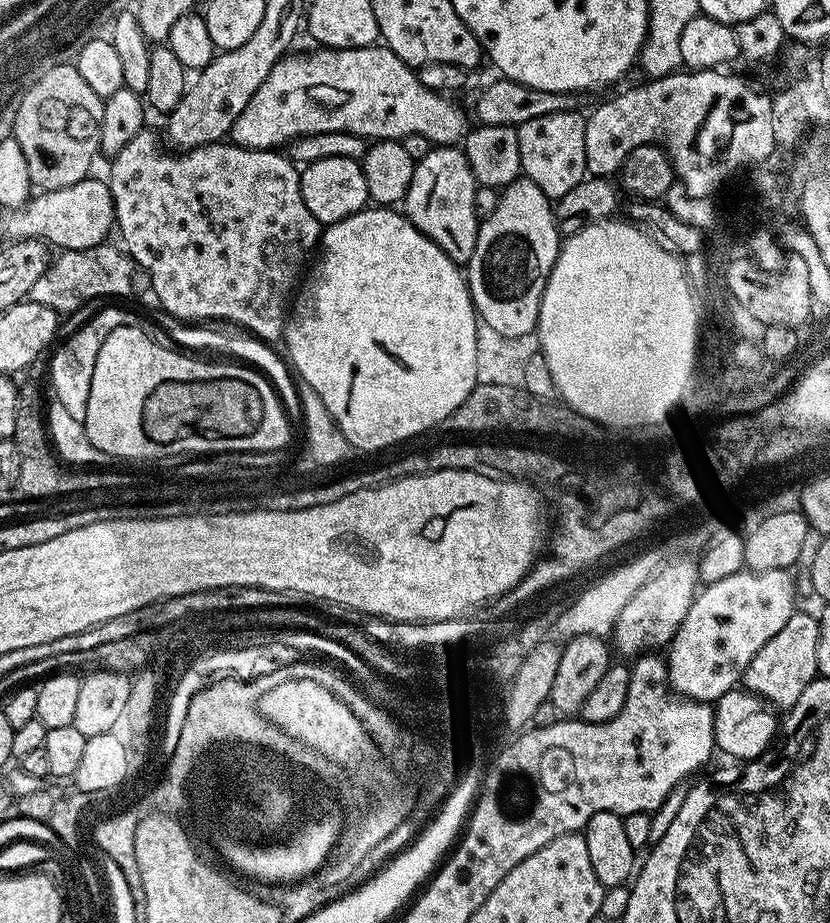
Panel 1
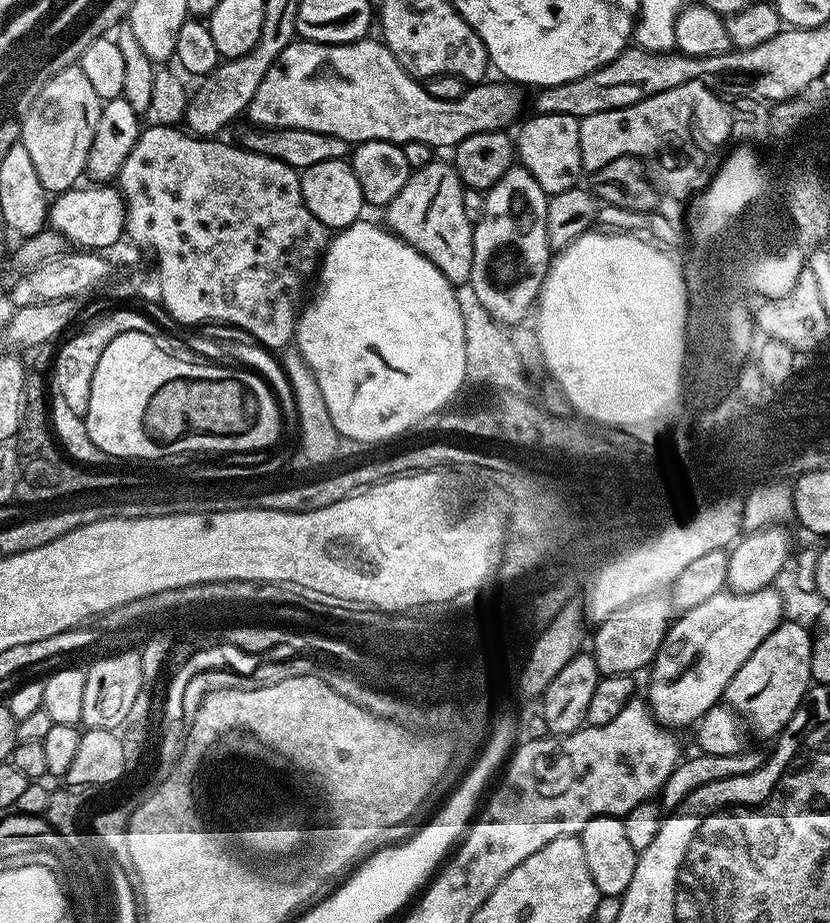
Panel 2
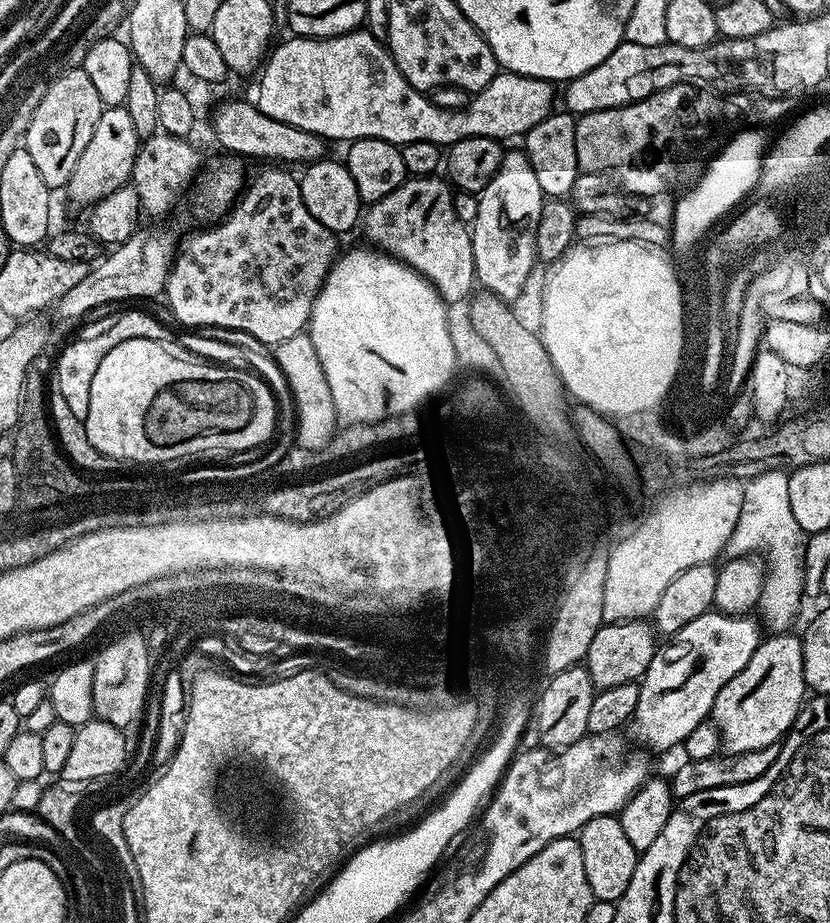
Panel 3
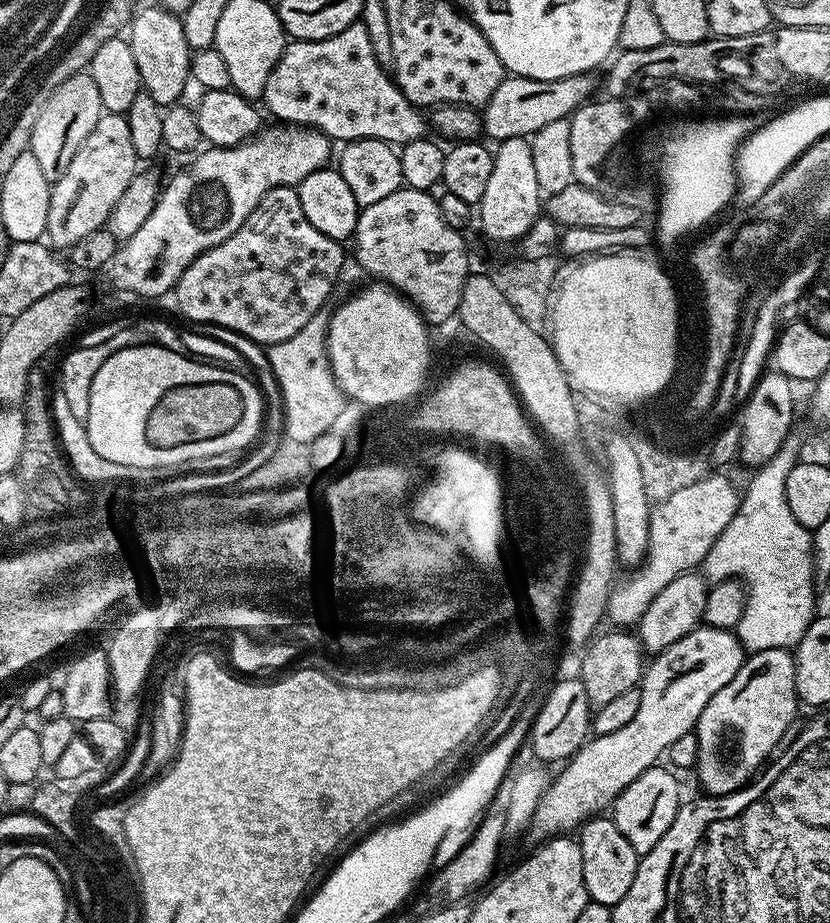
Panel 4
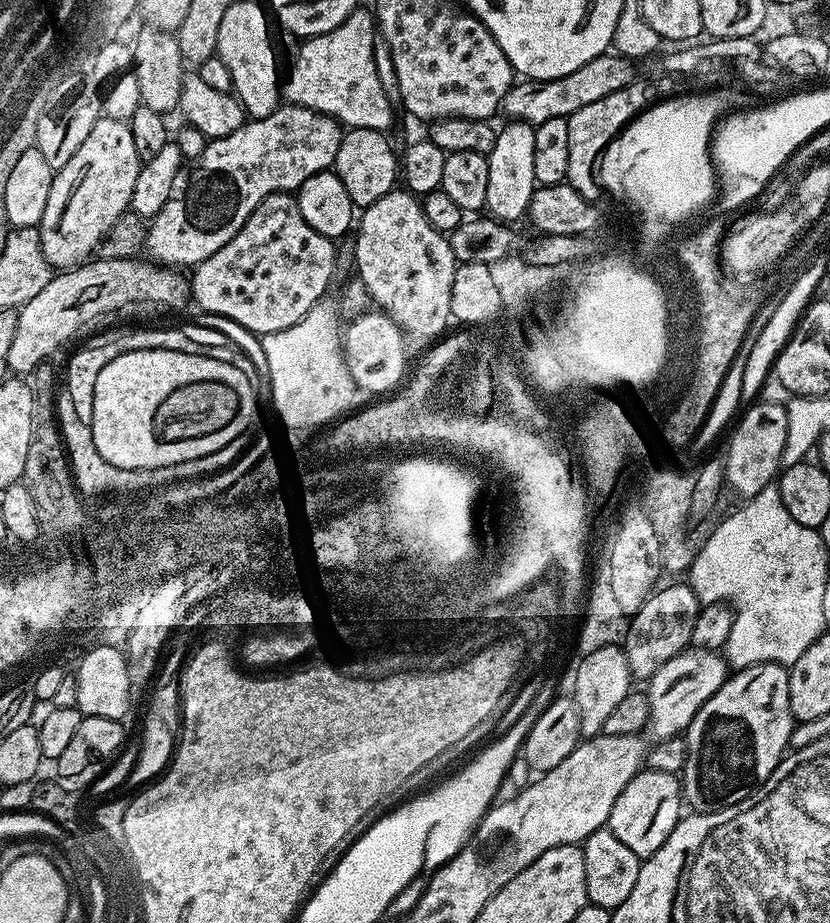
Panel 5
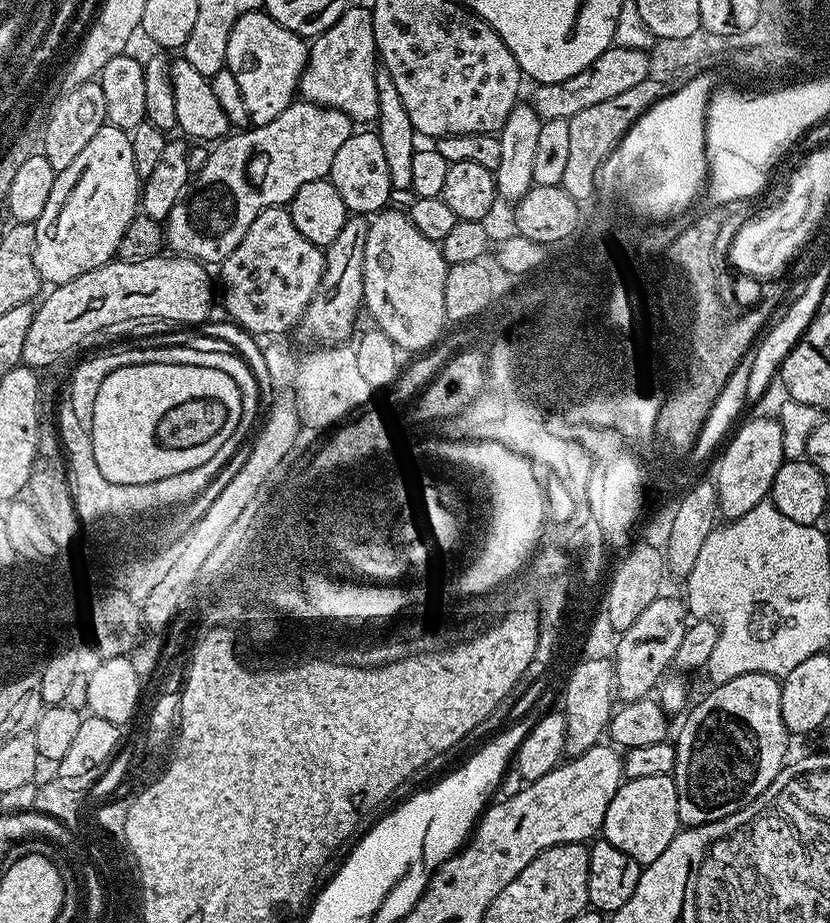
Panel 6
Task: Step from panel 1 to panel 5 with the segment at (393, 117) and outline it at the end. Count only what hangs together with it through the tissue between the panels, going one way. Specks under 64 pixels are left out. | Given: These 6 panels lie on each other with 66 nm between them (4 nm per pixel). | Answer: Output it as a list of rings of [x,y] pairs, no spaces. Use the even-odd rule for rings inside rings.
[[[367,7],[355,8],[334,30],[309,36],[296,52],[292,69],[282,80],[282,96],[298,108],[329,116],[345,129],[365,128],[387,133],[392,124],[394,105],[386,98],[382,82],[374,70],[372,42],[377,31],[373,13]],[[605,54],[586,62],[586,66],[578,66],[574,74],[566,74],[562,78],[513,83],[502,105],[503,115],[508,115],[509,121],[533,126],[550,122],[550,118],[570,117],[582,110],[582,106],[590,106],[590,102],[598,102],[598,98],[606,98],[606,94],[614,94],[614,90],[622,90],[633,83],[632,68],[633,61],[626,57]]]

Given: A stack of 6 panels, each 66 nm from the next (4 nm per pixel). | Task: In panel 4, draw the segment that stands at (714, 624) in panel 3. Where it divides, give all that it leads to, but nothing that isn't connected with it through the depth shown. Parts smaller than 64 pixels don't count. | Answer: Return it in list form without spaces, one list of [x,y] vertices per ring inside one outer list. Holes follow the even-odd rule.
[[[707,626],[696,627],[690,634],[678,638],[674,646],[655,653],[645,667],[644,675],[638,685],[640,690],[638,714],[634,714],[634,718],[630,718],[630,723],[622,726],[622,730],[614,730],[614,734],[605,736],[593,735],[584,741],[584,745],[563,765],[564,770],[557,778],[555,776],[542,794],[532,815],[530,832],[540,836],[539,838],[555,838],[579,829],[589,820],[611,809],[621,790],[630,786],[630,782],[634,782],[638,774],[653,767],[659,761],[656,759],[659,756],[663,757],[669,746],[678,742],[678,738],[682,738],[682,734],[695,729],[702,710],[706,710],[706,702],[710,702],[710,698],[714,698],[714,694],[718,694],[718,690],[722,690],[722,686],[726,686],[726,682],[730,682],[734,674],[738,674],[745,659],[746,649],[740,643],[740,637],[735,631]]]

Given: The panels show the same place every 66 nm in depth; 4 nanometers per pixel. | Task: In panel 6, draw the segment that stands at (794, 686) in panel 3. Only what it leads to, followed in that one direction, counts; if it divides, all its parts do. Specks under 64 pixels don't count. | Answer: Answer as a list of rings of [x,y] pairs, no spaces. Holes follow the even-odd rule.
[[[746,673],[715,685],[713,692],[691,705],[692,713],[690,708],[680,733],[674,736],[674,779],[681,825],[693,828],[718,822],[754,802],[774,782],[786,763],[790,739],[782,722],[780,685],[781,681],[768,673]]]

